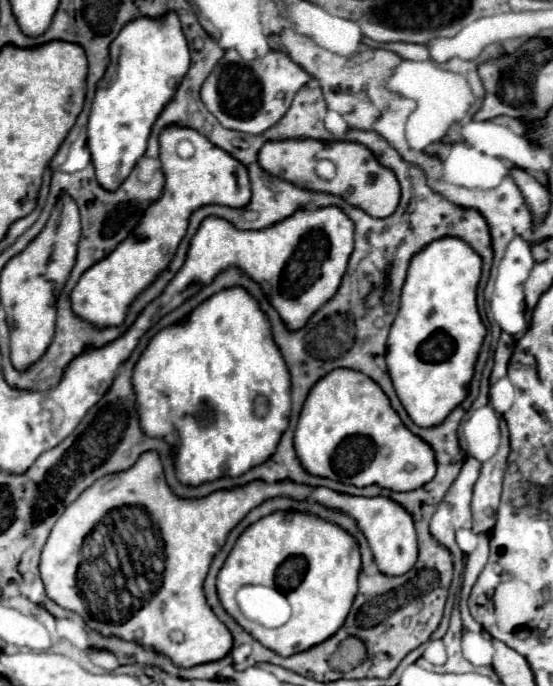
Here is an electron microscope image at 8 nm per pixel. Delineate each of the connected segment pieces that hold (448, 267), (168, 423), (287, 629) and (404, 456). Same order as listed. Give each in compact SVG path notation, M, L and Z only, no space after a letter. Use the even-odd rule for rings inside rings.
M441 238L431 242L419 254L415 254L409 264L407 280L401 292L401 306L389 332L385 360L403 408L421 428L433 428L441 424L441 420L445 420L445 416L449 416L449 412L457 408L457 404L461 404L467 396L469 382L475 374L475 362L487 334L477 310L479 278L481 258L459 238Z
M243 288L221 290L195 308L183 324L163 328L149 342L133 370L141 428L145 428L149 436L161 436L161 440L175 448L175 476L181 484L189 486L225 476L237 478L249 468L269 460L289 424L289 388L289 370L277 344L273 344L269 320L257 300Z
M273 512L239 536L217 576L217 592L223 608L245 632L279 656L291 656L325 642L343 626L357 594L359 570L359 546L345 530L311 514ZM245 584L277 588L291 604L291 620L281 628L263 628L247 620L233 600Z
M349 368L329 372L311 388L295 428L295 452L309 474L357 488L377 484L409 492L435 476L429 444L405 428L385 392L369 376Z

